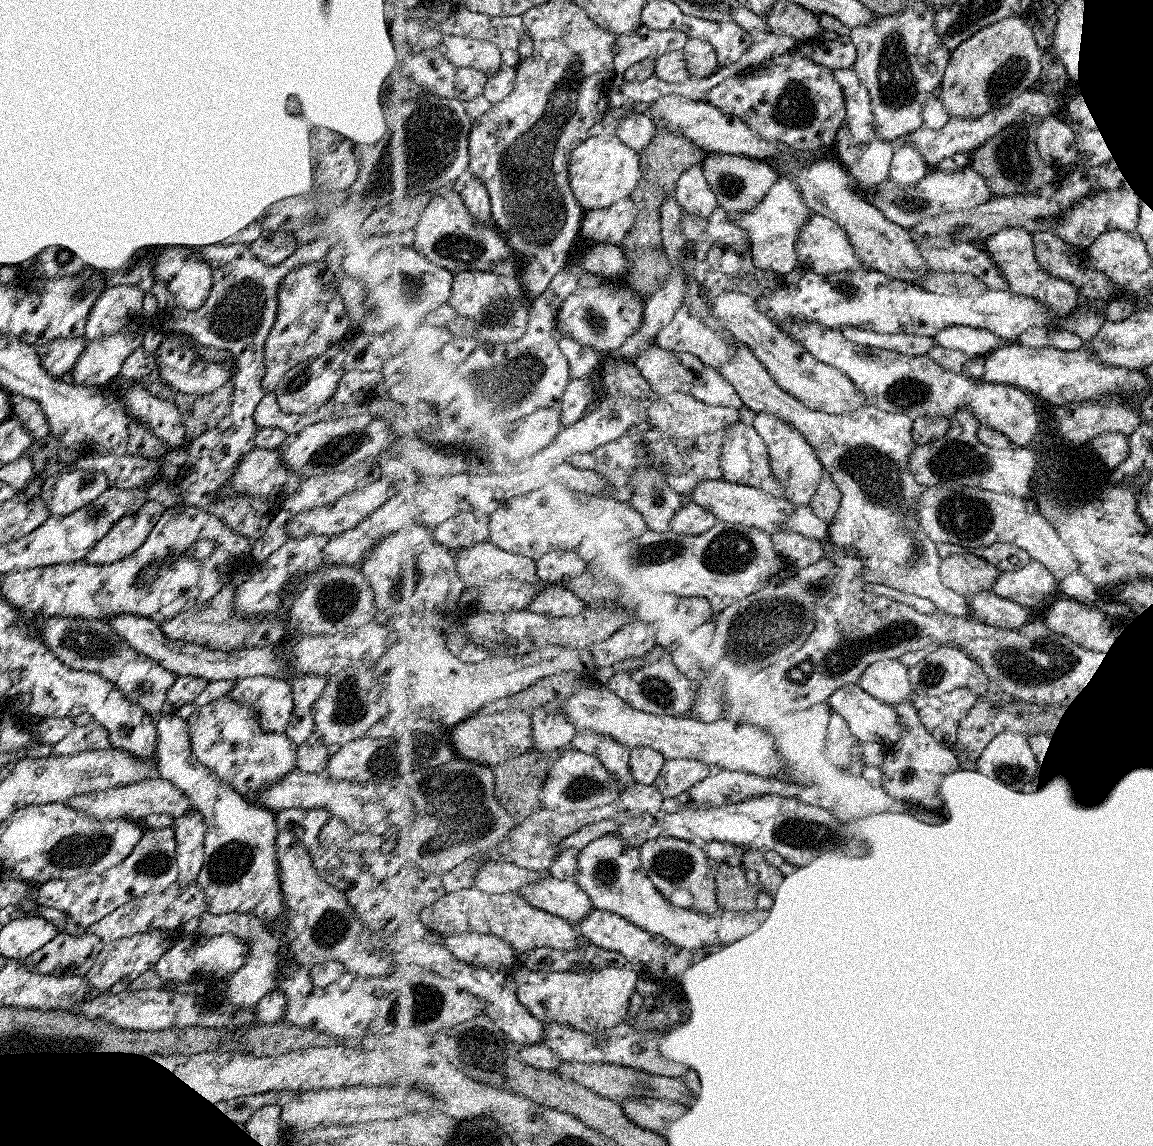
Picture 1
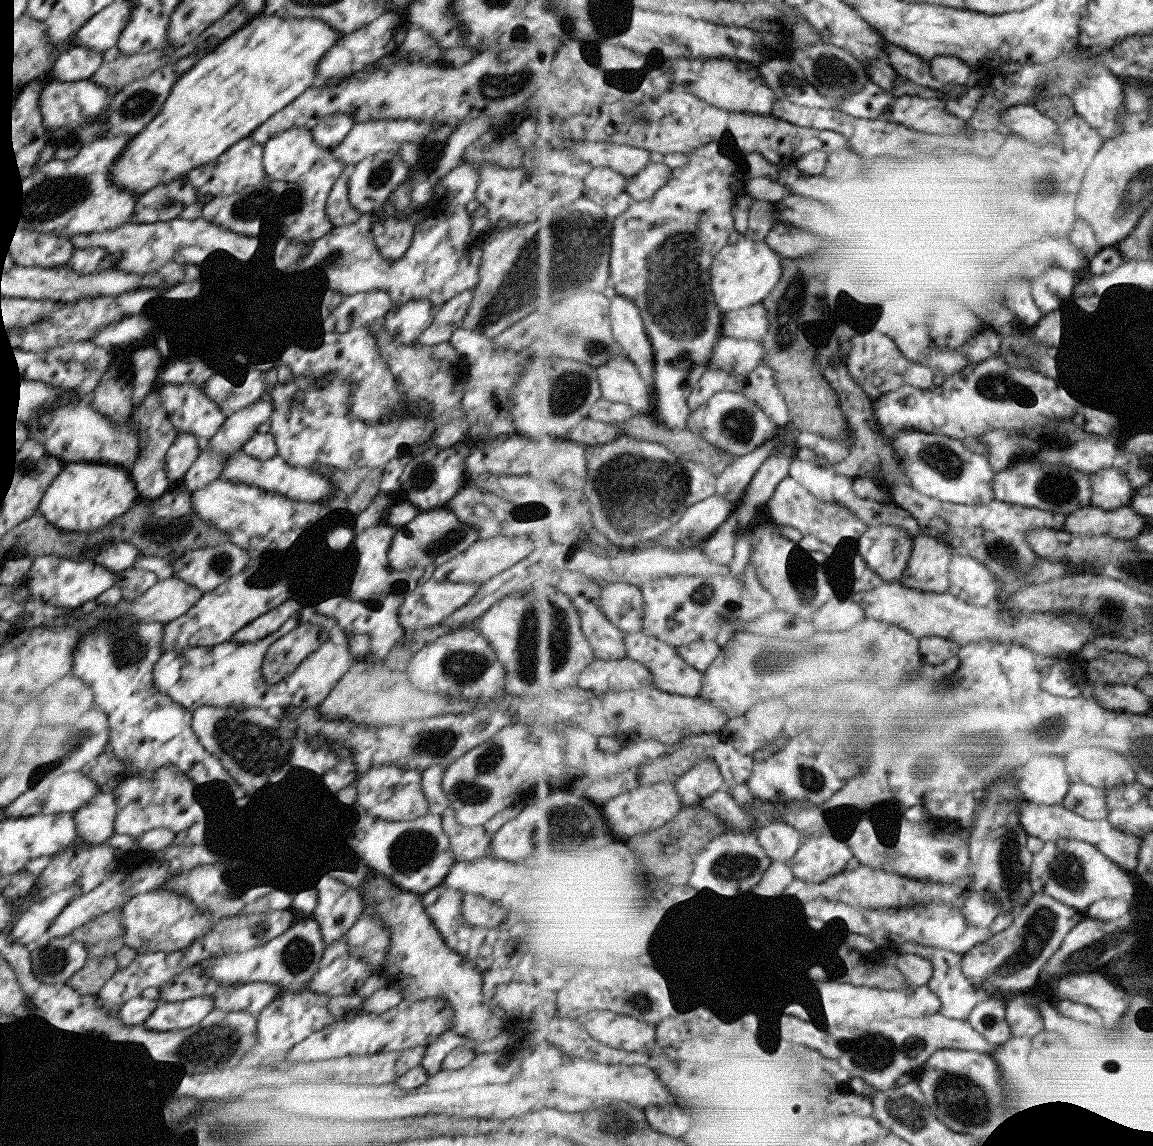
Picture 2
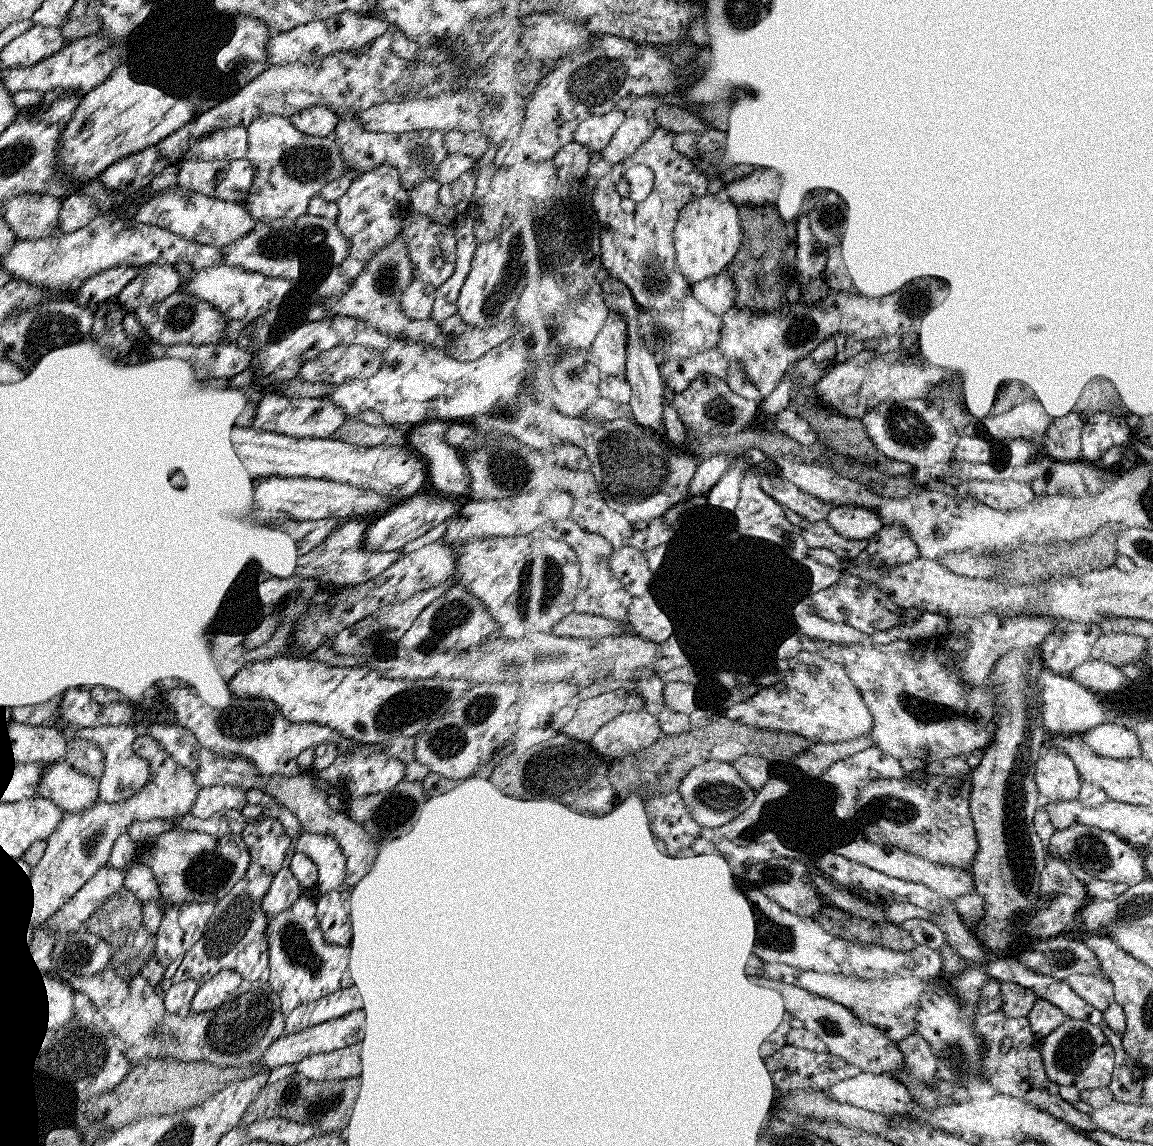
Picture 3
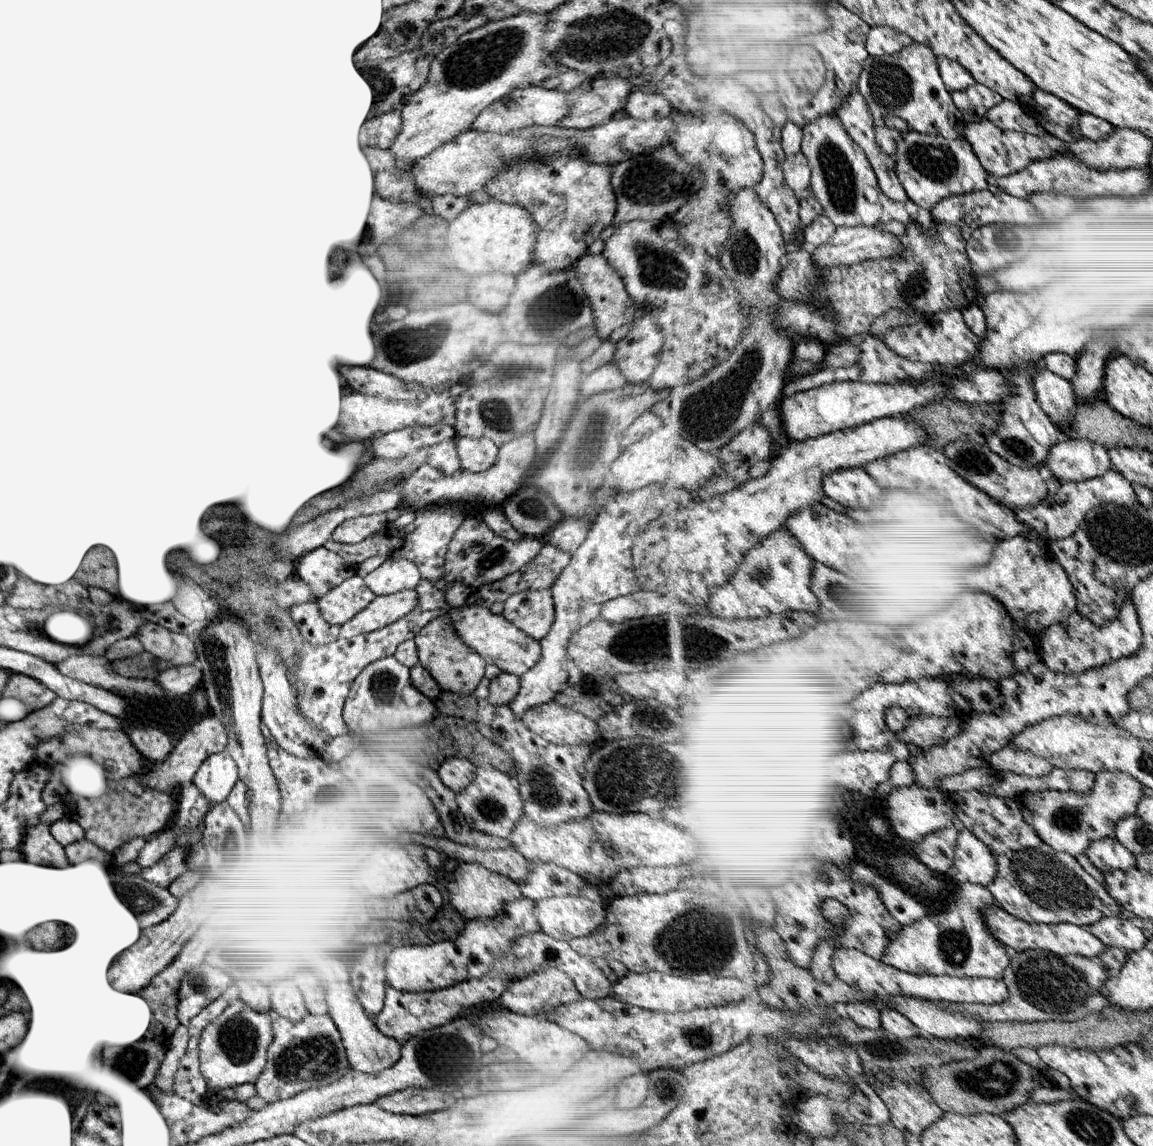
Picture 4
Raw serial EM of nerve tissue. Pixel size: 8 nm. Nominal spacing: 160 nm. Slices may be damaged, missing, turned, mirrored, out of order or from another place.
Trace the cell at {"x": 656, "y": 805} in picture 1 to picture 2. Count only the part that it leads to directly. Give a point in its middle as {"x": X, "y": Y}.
{"x": 780, "y": 875}

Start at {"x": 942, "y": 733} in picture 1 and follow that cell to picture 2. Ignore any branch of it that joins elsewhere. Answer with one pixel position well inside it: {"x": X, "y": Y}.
{"x": 1090, "y": 802}

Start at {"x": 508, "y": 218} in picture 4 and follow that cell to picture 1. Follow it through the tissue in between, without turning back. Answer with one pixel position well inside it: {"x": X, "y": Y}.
{"x": 604, "y": 171}

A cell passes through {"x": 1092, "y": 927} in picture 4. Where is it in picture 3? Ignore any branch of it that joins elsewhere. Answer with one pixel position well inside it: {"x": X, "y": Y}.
{"x": 178, "y": 999}

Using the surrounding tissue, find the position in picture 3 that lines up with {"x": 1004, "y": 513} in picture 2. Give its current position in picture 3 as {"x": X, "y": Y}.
{"x": 979, "y": 476}

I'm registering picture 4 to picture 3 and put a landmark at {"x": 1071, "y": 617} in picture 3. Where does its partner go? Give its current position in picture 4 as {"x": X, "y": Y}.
{"x": 169, "y": 632}

